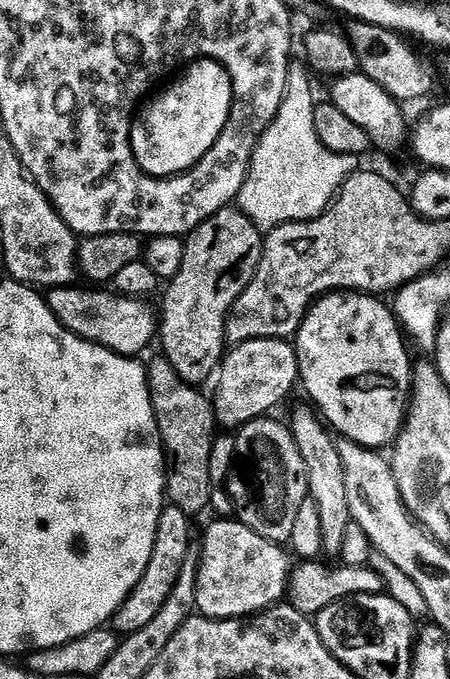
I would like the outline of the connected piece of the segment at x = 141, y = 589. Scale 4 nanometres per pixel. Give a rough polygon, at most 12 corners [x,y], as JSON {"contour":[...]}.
{"contour":[[165,507],[146,574],[110,621],[142,630],[162,610],[194,544],[188,512]]}

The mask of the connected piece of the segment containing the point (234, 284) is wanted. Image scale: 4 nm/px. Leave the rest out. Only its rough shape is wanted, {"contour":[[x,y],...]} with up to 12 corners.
{"contour":[[217,207],[184,240],[162,355],[204,386],[226,355],[262,230]]}

